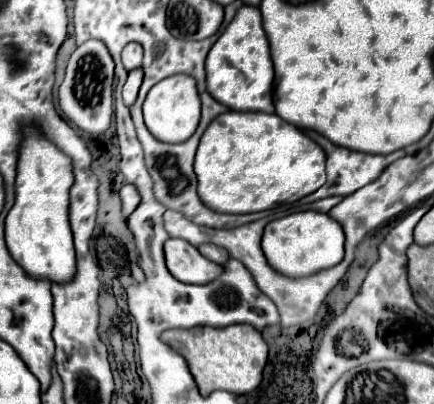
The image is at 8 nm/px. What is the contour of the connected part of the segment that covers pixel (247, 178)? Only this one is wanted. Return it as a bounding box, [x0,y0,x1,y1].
[195,111,325,213]

